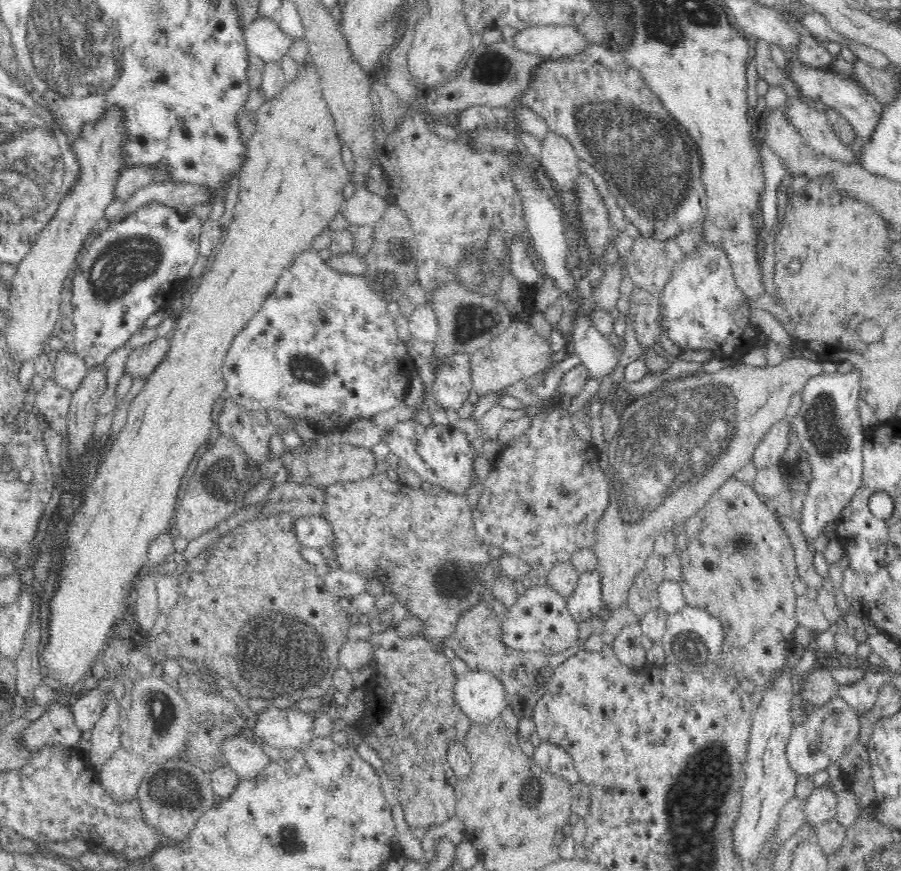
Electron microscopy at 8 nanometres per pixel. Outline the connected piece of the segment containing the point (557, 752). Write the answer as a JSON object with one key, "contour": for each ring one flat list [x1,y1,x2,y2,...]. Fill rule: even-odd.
{"contour":[[541,741,538,747,534,748,534,762,544,768,546,773,554,772,570,780,570,784,576,783,580,778,578,771,575,769,572,757,559,745,551,742]]}

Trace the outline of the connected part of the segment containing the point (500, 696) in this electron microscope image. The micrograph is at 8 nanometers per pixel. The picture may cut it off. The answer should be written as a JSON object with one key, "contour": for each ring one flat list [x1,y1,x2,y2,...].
{"contour":[[470,670,463,673,457,677,453,689,455,701,471,722,499,718,500,713,508,707,504,685,496,678,496,675,484,670]]}

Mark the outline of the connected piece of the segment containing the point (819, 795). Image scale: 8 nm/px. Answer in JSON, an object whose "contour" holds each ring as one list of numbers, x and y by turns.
{"contour":[[828,784,815,786,804,800,805,821,814,828,836,818,837,795]]}

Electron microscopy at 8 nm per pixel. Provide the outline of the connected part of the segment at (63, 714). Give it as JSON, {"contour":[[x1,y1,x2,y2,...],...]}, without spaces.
{"contour":[[48,705,48,710,22,734,22,743,32,753,46,745,77,746,81,731,76,726,72,705]]}

